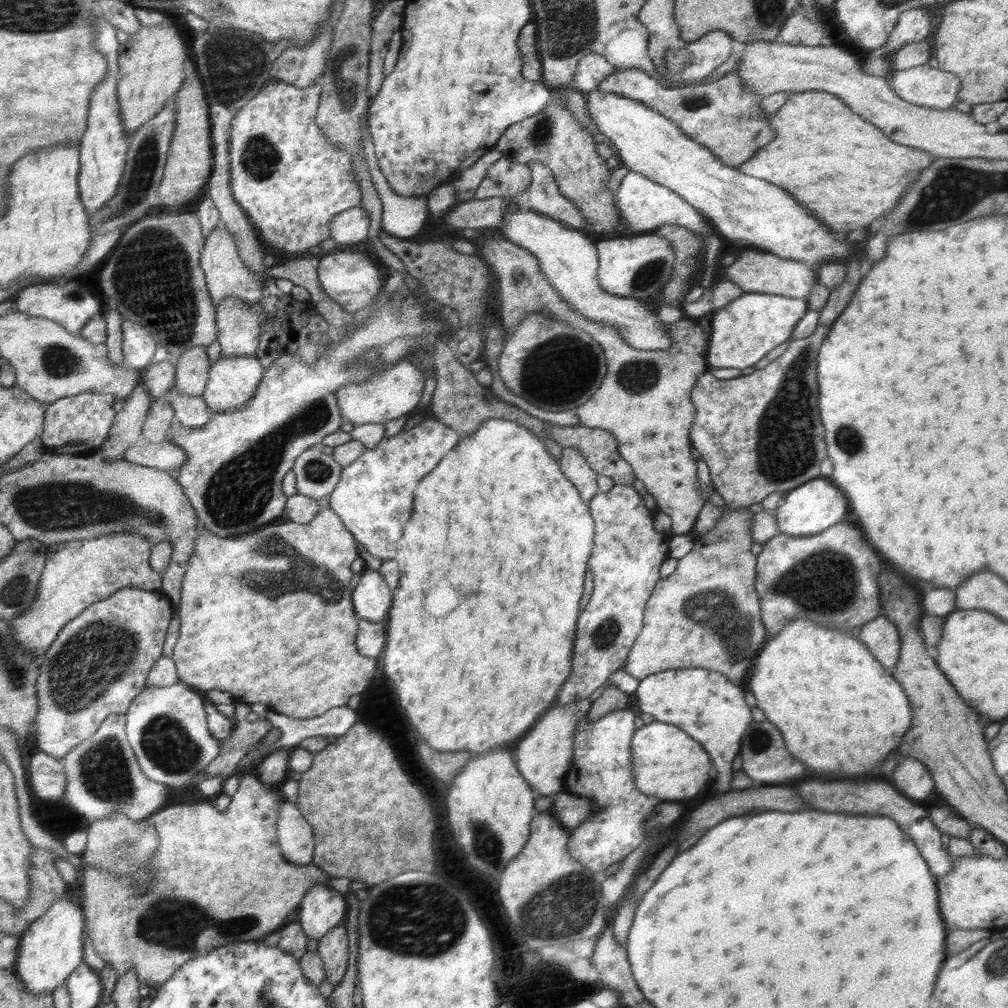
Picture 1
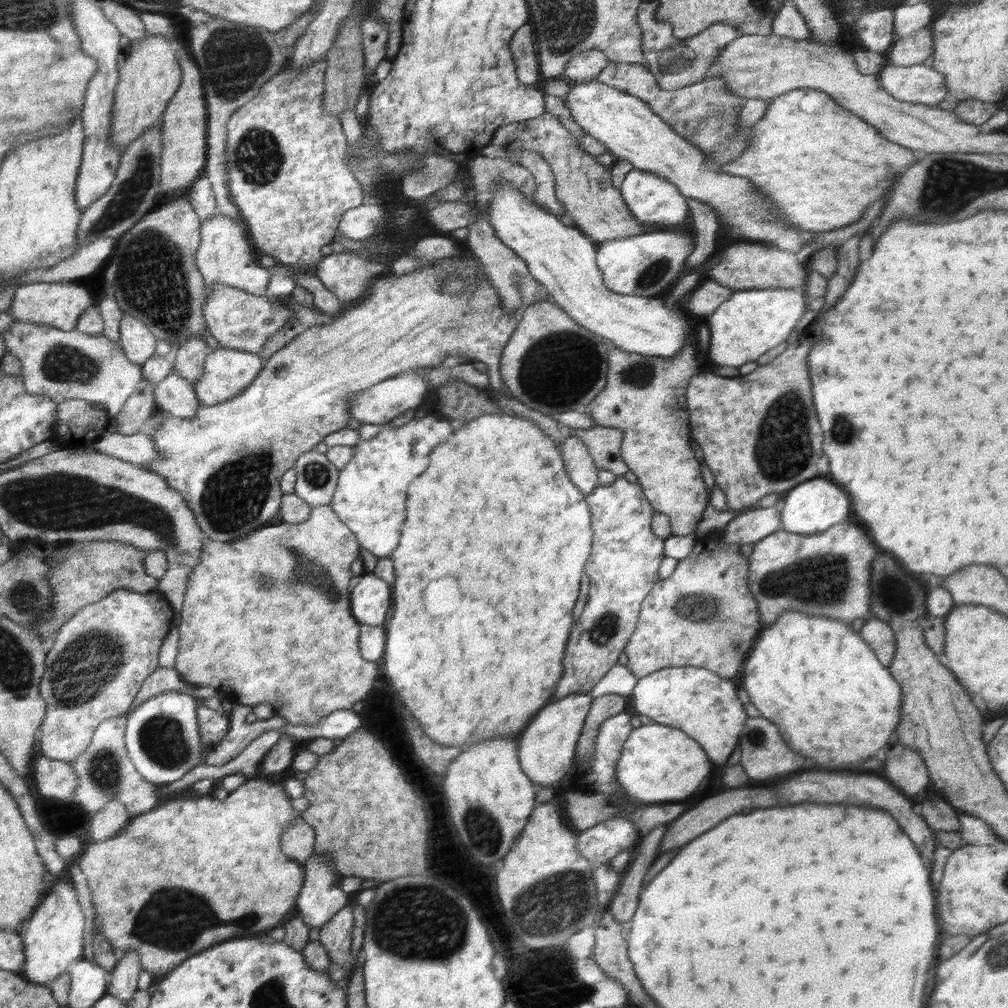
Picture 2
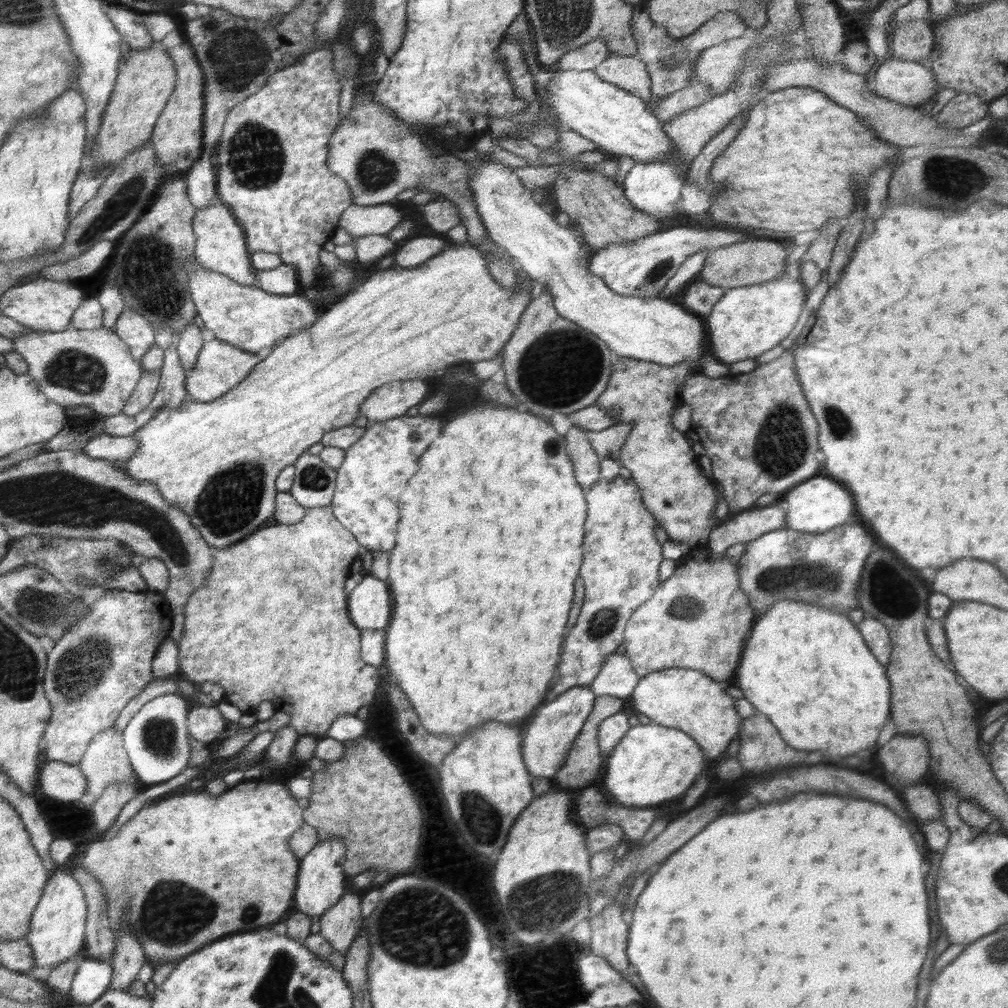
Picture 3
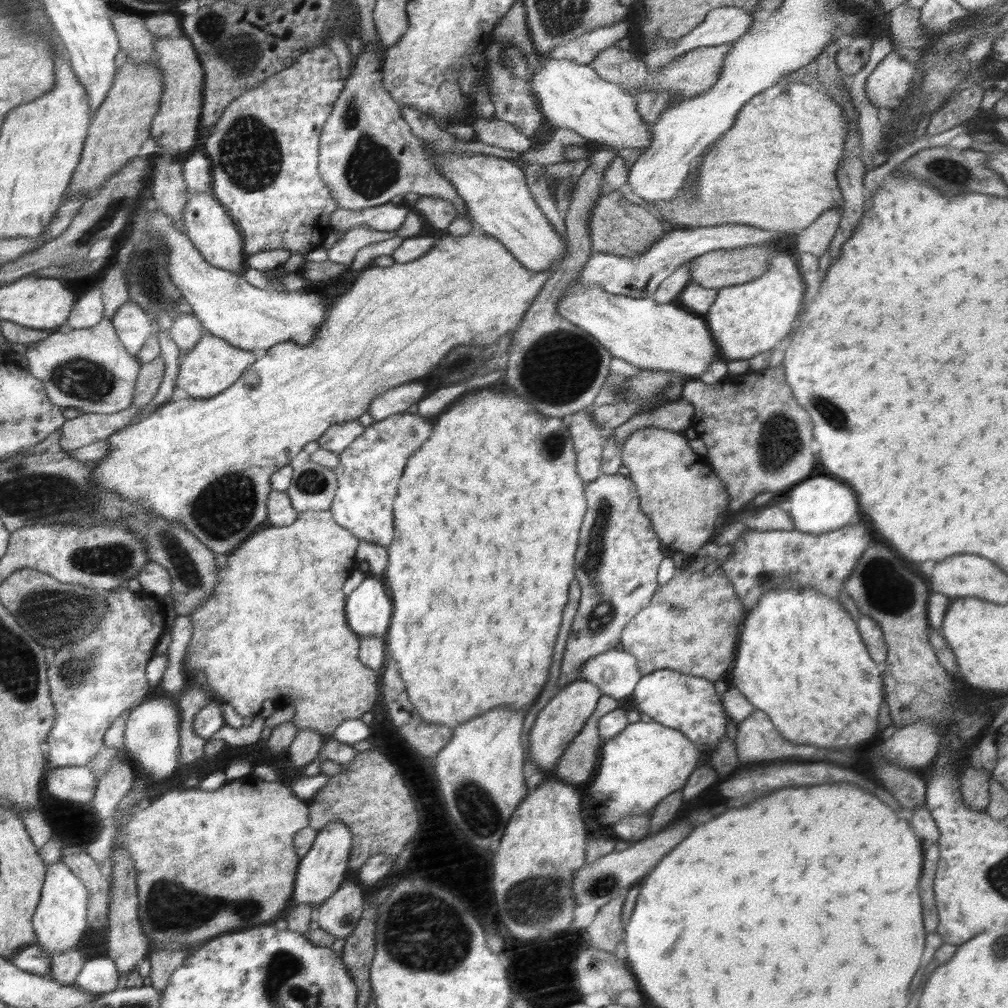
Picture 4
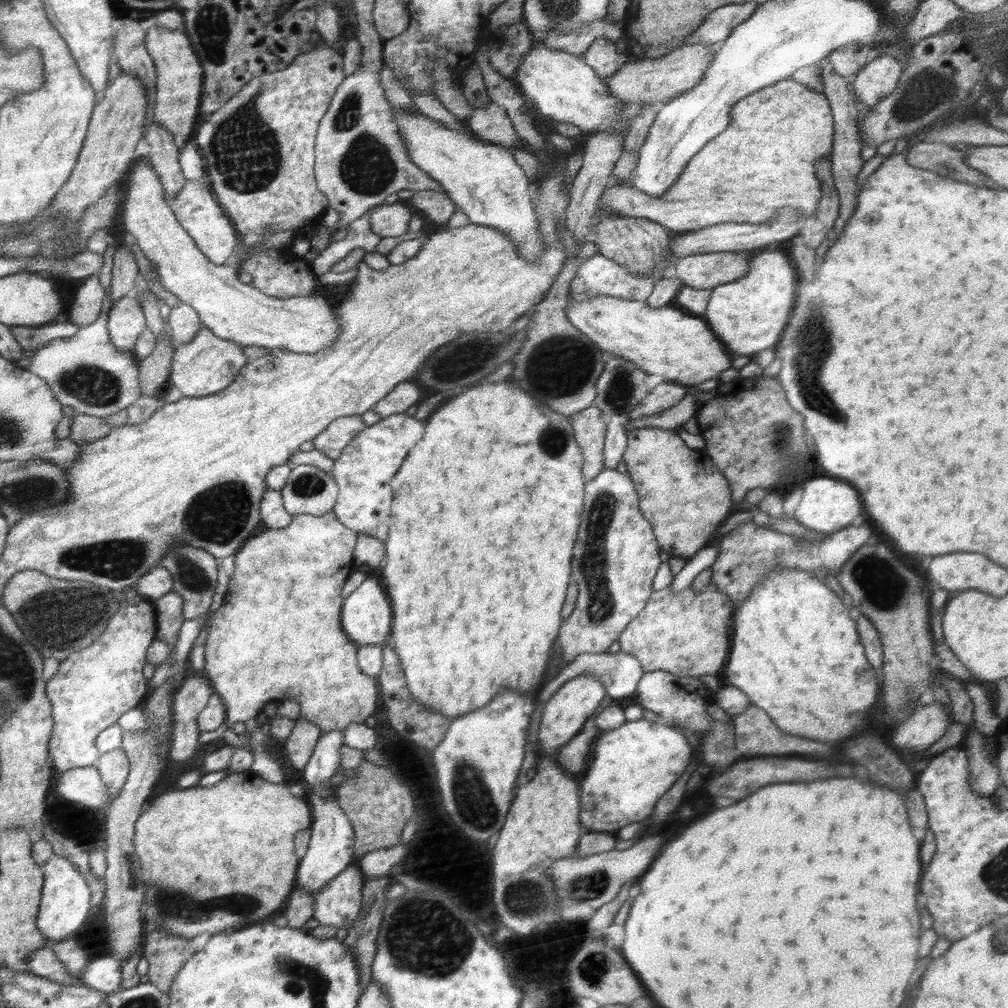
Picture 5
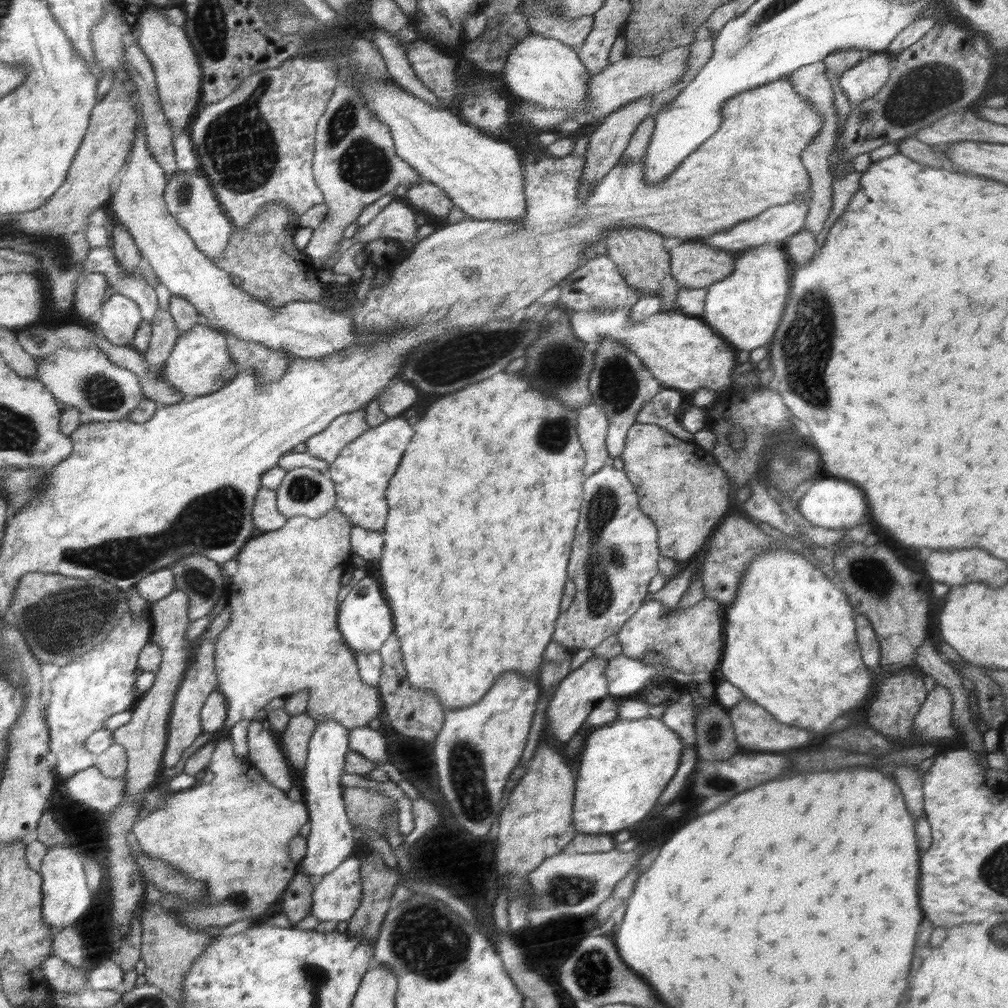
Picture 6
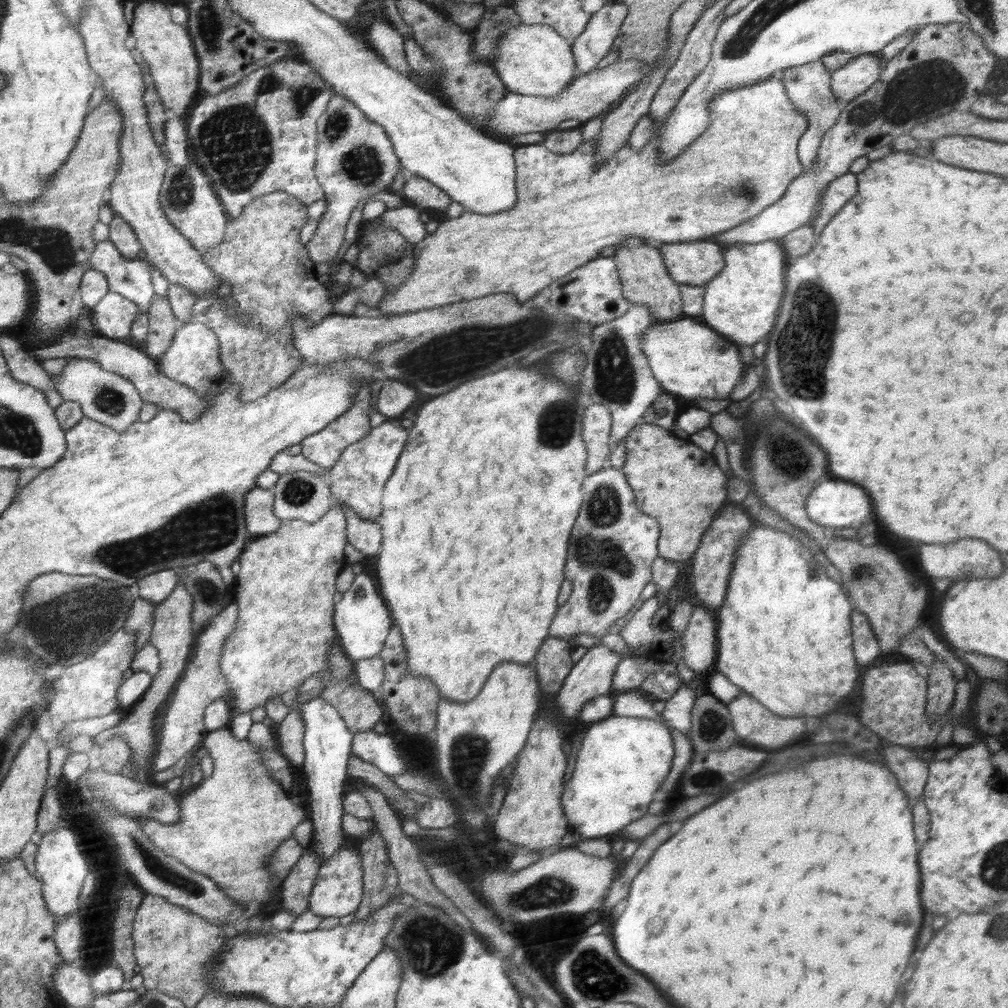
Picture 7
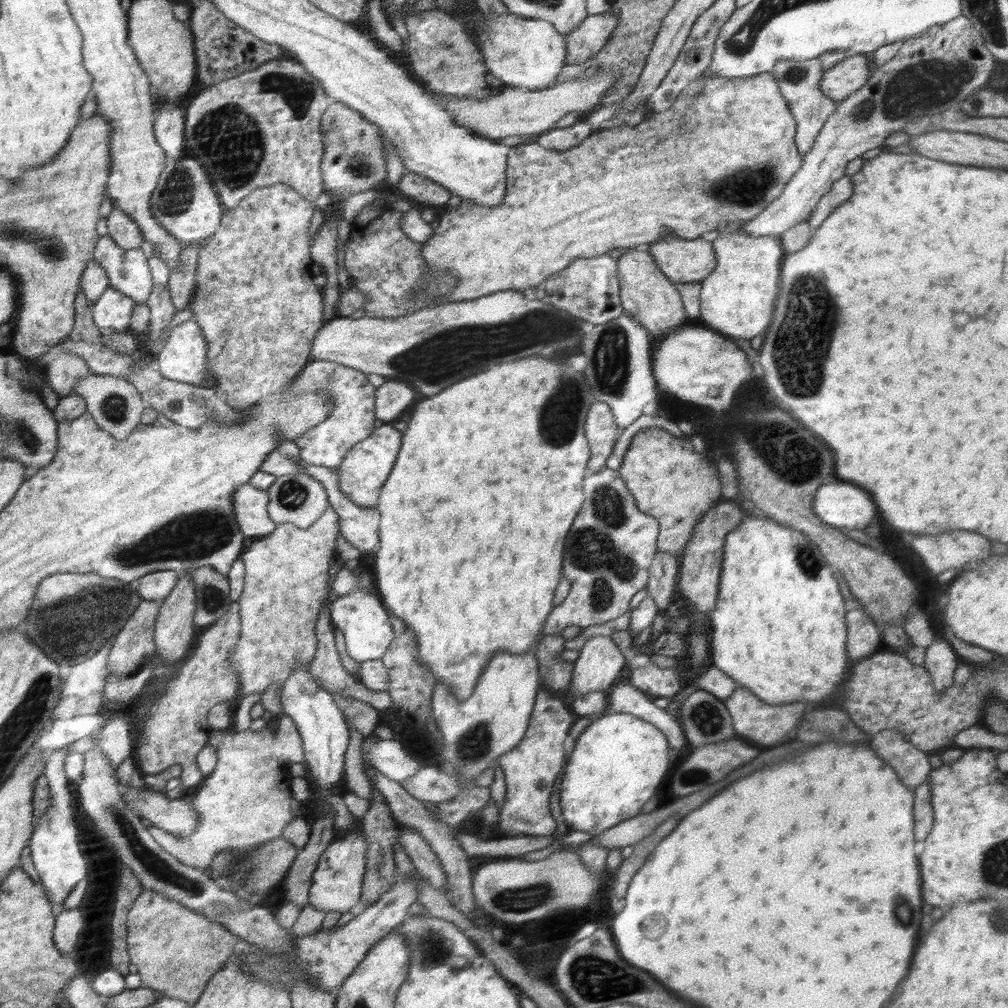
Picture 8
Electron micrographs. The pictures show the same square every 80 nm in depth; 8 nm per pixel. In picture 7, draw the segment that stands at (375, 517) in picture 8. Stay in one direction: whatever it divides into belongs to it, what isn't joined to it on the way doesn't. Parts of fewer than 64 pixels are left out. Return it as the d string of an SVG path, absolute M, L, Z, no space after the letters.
M344 508L346 515L346 536L348 543L366 558L378 556L382 546L381 526L372 520L364 520L356 516L350 508Z

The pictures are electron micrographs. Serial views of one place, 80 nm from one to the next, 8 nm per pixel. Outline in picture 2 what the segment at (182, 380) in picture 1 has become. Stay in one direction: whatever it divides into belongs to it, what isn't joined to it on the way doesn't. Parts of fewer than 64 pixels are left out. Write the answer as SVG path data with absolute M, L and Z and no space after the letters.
M192 335L186 343L181 344L175 353L171 355L174 358L174 370L185 378L192 386L197 383L205 369L205 360L211 348L204 339L198 335Z

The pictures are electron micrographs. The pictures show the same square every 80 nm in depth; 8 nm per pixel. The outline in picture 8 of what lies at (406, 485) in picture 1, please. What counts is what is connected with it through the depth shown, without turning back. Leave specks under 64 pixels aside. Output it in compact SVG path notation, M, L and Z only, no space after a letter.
M388 422L376 427L368 438L356 443L347 452L346 458L340 463L340 466L336 467L338 486L341 486L340 492L360 508L378 506L382 486L390 476L390 471L396 462L400 442L402 442L402 432Z

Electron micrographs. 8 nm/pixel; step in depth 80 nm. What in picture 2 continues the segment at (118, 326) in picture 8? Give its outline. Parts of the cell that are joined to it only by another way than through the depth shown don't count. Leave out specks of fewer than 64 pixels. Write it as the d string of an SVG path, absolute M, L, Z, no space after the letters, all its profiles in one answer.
M123 315L119 324L122 338L119 342L132 363L142 366L154 354L156 339L154 333L144 324L143 320L130 315Z

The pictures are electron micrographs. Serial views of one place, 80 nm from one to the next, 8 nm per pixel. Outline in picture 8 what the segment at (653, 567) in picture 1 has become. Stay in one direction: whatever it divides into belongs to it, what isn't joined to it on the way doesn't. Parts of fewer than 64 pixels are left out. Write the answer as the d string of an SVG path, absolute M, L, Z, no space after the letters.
M605 466L592 476L586 477L582 488L586 502L582 504L566 536L562 564L562 574L571 581L571 589L566 598L546 617L541 630L544 635L561 634L568 626L579 626L583 629L594 624L604 624L624 615L630 610L629 602L632 596L648 584L648 569L657 551L659 522L653 516L638 511L635 498L627 490L617 470Z

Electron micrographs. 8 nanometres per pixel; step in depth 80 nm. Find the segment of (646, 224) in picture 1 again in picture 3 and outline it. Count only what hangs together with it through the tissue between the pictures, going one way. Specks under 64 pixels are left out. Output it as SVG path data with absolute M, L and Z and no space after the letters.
M674 159L668 161L652 161L651 163L635 163L626 173L623 180L623 191L634 208L649 215L674 216L679 212L677 204L683 187L683 172Z

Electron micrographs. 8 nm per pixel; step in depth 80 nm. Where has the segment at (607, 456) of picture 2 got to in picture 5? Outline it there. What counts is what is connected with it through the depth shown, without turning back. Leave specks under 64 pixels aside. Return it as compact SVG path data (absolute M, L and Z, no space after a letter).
M687 392L678 404L671 406L664 412L632 420L625 426L627 432L634 428L644 427L656 427L666 430L674 430L682 427L683 424L695 414L695 410L697 409L696 401L697 398L692 393Z

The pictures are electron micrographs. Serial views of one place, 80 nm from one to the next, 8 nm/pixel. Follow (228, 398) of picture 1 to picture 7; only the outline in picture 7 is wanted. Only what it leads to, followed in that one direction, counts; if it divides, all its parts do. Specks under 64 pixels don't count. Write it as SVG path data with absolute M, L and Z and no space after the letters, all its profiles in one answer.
M190 320L182 324L175 332L170 348L157 363L162 374L201 393L216 395L231 384L227 369L223 367L220 359L219 337L202 323Z

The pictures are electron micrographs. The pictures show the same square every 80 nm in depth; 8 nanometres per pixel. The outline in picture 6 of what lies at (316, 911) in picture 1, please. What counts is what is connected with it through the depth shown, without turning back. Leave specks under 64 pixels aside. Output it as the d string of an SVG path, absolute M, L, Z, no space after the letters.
M322 719L316 722L314 732L309 738L307 762L301 766L305 772L305 803L311 811L311 834L307 836L307 851L301 862L301 871L315 881L334 871L354 852L354 846L358 842L345 811L344 787L340 785L348 751L349 730L340 721Z

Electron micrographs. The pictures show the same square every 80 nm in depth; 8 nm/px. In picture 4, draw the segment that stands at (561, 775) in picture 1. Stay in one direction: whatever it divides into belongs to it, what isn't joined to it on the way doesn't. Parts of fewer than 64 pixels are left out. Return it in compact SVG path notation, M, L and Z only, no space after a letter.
M584 679L575 680L553 694L538 713L529 737L531 760L540 772L545 774L554 772L557 760L595 711L601 695L600 689L595 684Z

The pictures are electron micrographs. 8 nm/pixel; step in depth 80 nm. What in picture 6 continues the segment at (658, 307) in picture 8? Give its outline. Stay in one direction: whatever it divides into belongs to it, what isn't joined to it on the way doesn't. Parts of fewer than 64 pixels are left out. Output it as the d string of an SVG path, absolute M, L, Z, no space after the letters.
M617 228L605 236L602 243L608 249L608 258L611 258L618 271L635 290L643 290L646 294L657 294L661 298L661 311L672 312L679 308L677 303L678 291L681 289L670 269L670 253L662 242L665 237L647 228Z

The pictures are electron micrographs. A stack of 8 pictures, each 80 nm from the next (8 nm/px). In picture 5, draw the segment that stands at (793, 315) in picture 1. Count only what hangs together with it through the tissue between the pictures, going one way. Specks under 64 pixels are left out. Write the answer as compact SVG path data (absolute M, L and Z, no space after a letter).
M779 250L757 251L756 256L749 262L750 272L743 277L719 284L711 289L711 297L708 301L703 319L711 328L715 336L724 344L728 353L733 357L739 355L752 356L760 350L774 348L786 326L788 316L792 315L795 303L794 292L801 273L796 268L794 261L789 254Z

